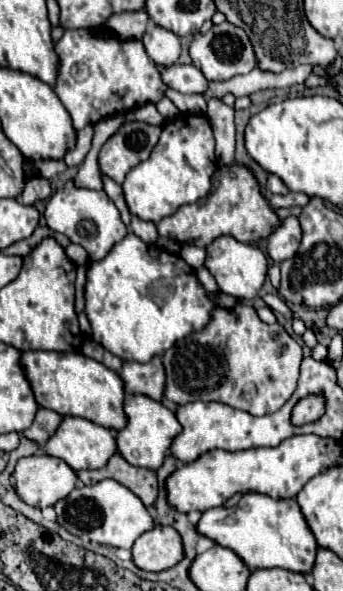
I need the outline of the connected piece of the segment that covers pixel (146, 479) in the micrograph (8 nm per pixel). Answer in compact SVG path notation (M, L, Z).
M115 454L107 462L105 468L101 468L101 470L81 470L81 472L77 472L77 476L87 486L97 484L105 478L117 480L119 484L123 484L131 492L135 492L147 508L153 508L153 504L157 500L157 494L159 494L157 474L149 468L137 468L137 466L127 464L127 460L123 460L123 456L119 456L119 454Z

